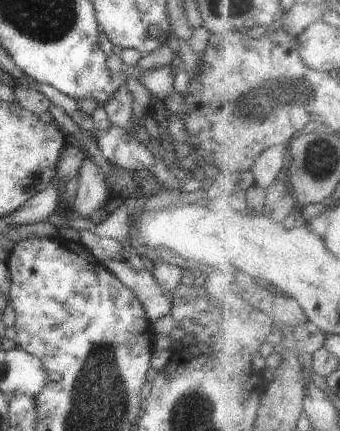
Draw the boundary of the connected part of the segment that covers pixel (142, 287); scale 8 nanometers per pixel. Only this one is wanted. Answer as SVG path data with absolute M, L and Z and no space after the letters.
M104 259L99 261L104 267L118 278L136 295L136 299L142 303L146 319L153 324L155 321L168 315L172 309L172 295L164 291L156 277L150 273L150 267L144 271L136 271L124 259Z

